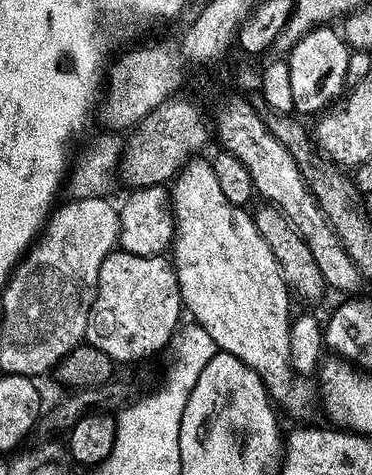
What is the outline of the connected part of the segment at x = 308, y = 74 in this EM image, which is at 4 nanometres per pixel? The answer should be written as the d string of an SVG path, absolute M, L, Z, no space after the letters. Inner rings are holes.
M322 26L308 32L288 53L287 63L291 70L291 87L295 93L295 109L302 117L313 116L332 109L346 93L349 78L351 48L344 35L336 27Z

